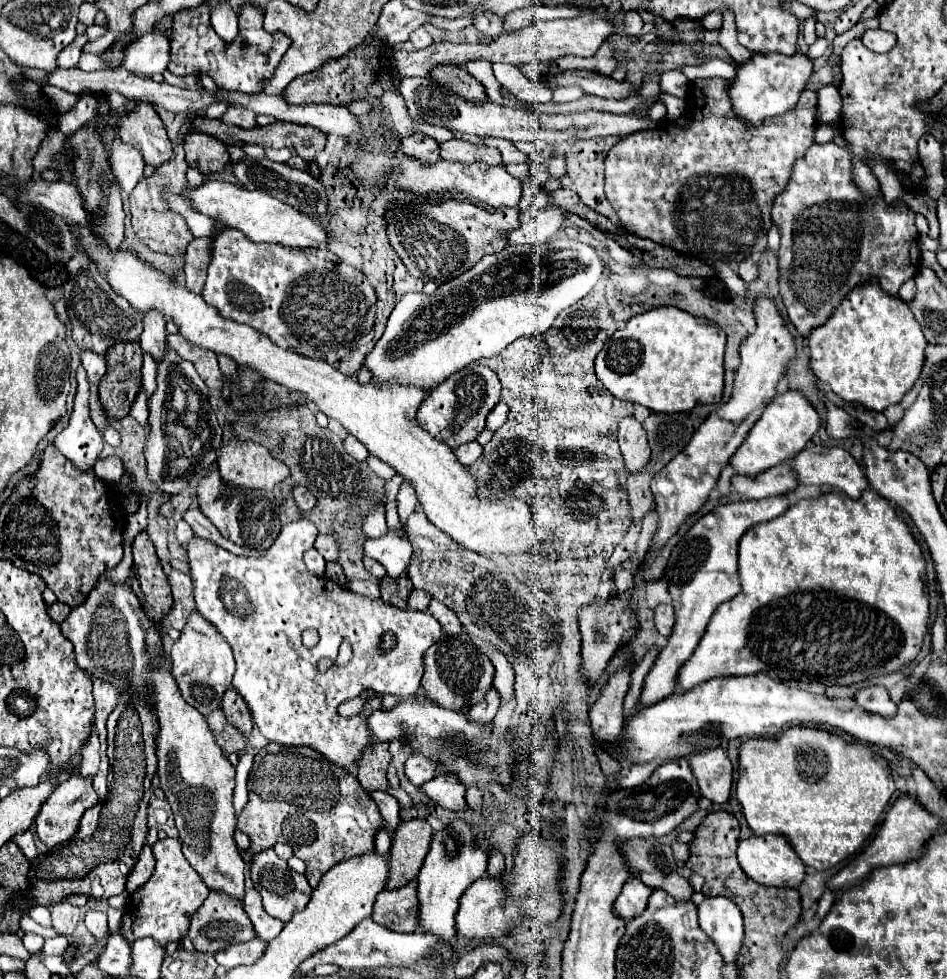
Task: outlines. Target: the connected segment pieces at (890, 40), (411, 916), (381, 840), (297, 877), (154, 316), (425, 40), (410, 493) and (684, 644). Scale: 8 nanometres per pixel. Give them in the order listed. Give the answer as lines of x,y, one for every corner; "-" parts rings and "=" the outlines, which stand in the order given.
866,30
860,38
864,46
868,46
872,52
888,52
896,44
896,36
884,32
884,30
=
412,880
402,888
380,892
374,902
374,922
394,932
414,932
418,928
416,886
418,882
=
380,830
376,834
376,852
380,852
380,854
390,852
390,834
386,830
=
272,848
260,852
260,854
254,854
252,858
252,882
254,882
254,888
262,894
262,900
264,900
264,910
282,920
282,922
288,922
296,912
304,910
306,904
308,904
308,898
312,896
312,888
306,880
304,874
298,874
294,872
286,860
278,858
274,854
=
158,312
144,314
144,332
140,336
140,346
142,346
142,352
150,354
156,360
156,364
160,364
160,360
164,358
164,352
166,352
164,324
166,324
166,320
162,314
158,314
=
418,28
416,32
412,32
410,42
414,44
414,48
416,48
416,50
418,50
418,48
424,48
424,46
428,46
428,44
430,44
430,34
428,34
424,28
=
408,482
402,484
400,492
398,492
398,516
400,516
400,522
402,522
402,528
408,520
408,516
414,512
416,508
416,496
414,496
414,490
=
778,494
764,500
748,500
748,502
716,506
706,516
698,518
698,522
684,534
682,544
674,546
664,572
664,580
674,600
672,604
676,608
676,624
674,624
674,632
668,638
668,644
660,650
652,670
646,676
646,688
642,690
640,696
642,706
658,702
674,692
676,670
692,656
702,634
706,632
712,614
720,604
732,600
740,592
738,568
736,568
740,536
748,528
760,522
778,518
786,508
790,508
788,494

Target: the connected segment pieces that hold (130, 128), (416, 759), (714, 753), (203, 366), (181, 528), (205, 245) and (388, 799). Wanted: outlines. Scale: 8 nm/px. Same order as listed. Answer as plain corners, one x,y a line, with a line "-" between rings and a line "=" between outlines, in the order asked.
136,102
136,106
118,116
116,130
120,140
138,148
146,164
160,166
172,156
172,142
166,136
166,128
148,102
=
420,754
416,756
410,756
404,764
404,772
406,772
406,778
414,784
414,786
422,786
424,782
432,780
436,776
436,764
=
722,748
692,754
692,772
698,780
700,794
714,804
726,804
732,790
732,762
=
168,334
168,346
172,350
176,350
182,358
190,360
196,368
196,372
202,376
202,380
206,380
206,386
212,388
212,390
222,390
224,386
224,376
220,372
220,366
218,366
218,360
216,360
216,354
208,352
208,350
202,350
198,346
192,346
192,344
186,344
184,338
180,334
=
180,520
180,522
176,524
176,538
178,538
178,542
184,546
192,536
194,536
194,530
192,530
184,520
=
211,237
194,238
187,247
186,266
186,288
200,294
204,280
206,280
206,266
210,262
210,248
212,247
=
370,790
370,796
378,804
384,820
388,822
388,828
394,830
398,826
398,822
400,822
400,818
398,818
398,810
400,810
398,800
394,800
394,796
384,792
384,790

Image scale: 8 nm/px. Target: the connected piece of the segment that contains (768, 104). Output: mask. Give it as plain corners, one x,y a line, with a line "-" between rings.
796,50
792,56
780,56
778,52
756,52
746,62
734,62
734,64
736,64
736,76
730,82
728,96
730,96
736,118
740,118
746,124
746,128
758,128
764,118
782,116
782,114
792,112
792,108
796,108
798,104
800,94
806,90
808,78
812,76
812,60
800,50

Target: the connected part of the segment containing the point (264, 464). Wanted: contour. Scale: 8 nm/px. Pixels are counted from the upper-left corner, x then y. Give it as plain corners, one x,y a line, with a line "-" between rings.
238,438
228,440
226,444
222,444
216,462
218,462
218,468
220,468
222,480
226,484
242,486
242,488
272,490
278,482
282,482
290,474
288,466
282,460
278,460
276,456
272,456
270,448
266,448
258,442
252,442
252,440
238,440

